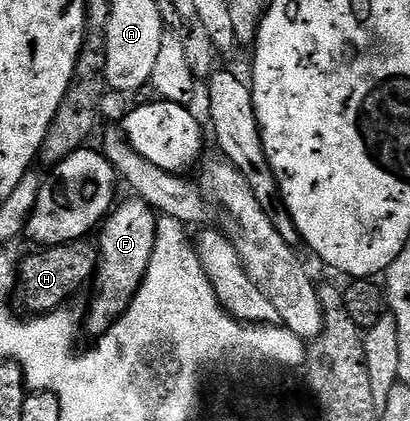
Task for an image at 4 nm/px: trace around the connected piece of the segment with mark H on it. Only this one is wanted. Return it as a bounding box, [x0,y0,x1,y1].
[16,238,99,313]

